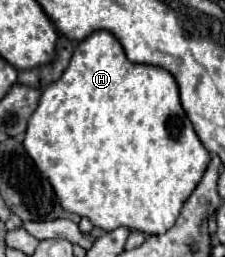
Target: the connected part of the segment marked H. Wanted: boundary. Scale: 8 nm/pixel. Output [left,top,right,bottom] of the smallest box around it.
[23,30,209,236]

